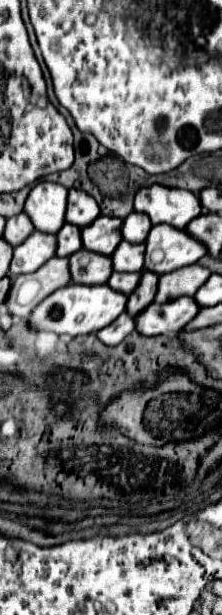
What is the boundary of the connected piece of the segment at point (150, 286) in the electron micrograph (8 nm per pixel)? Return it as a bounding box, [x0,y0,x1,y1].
[127,270,157,316]

